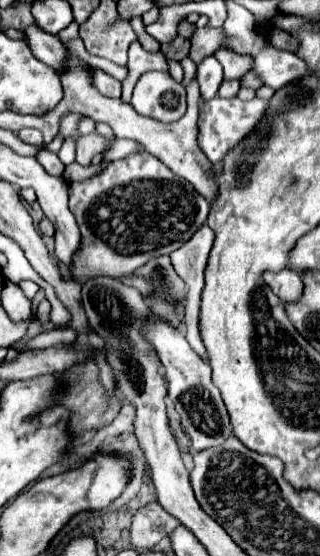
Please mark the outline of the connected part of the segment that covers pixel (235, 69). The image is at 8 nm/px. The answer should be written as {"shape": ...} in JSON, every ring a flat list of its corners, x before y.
{"shape":[[220,48,214,52,214,56,222,64,226,80,230,80,230,78,240,80,252,68,252,62,254,62,254,58,250,54,238,54,230,48]]}

